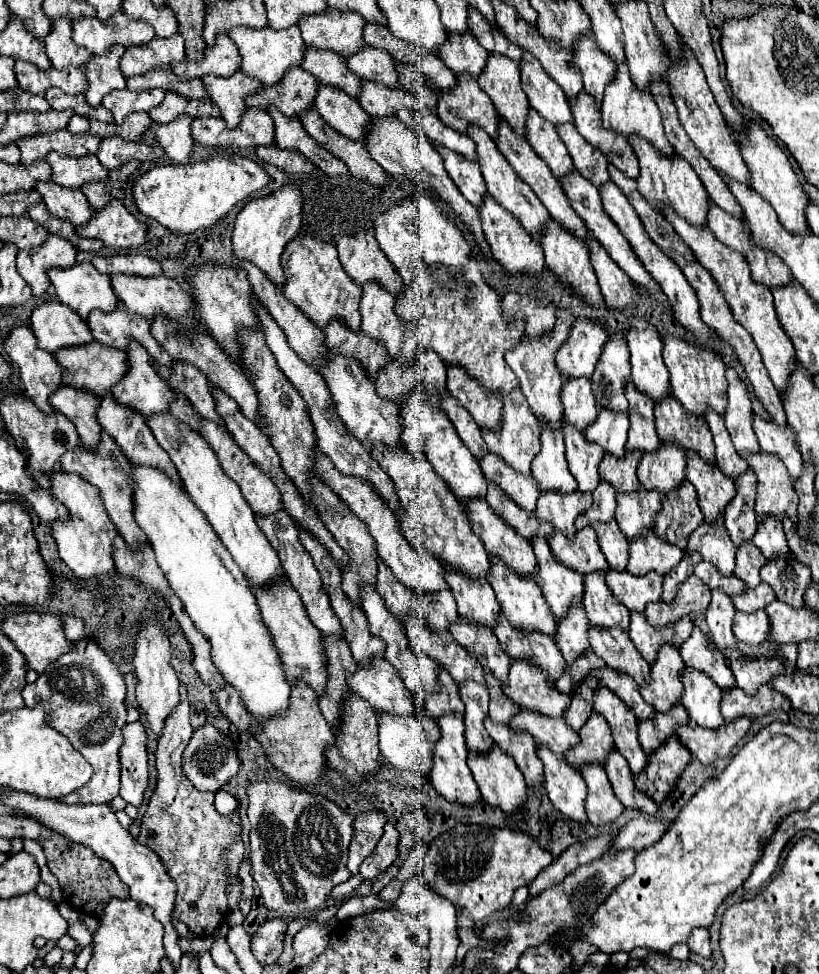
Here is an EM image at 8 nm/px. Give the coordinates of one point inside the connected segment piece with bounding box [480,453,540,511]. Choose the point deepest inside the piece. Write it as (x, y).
(522, 489)

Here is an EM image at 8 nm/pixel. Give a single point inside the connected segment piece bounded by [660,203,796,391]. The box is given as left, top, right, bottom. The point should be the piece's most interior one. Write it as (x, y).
(752, 306)

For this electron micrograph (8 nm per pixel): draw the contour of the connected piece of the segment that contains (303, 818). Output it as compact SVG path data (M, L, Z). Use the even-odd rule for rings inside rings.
M280 781L252 783L248 787L250 865L252 879L268 911L316 911L332 889L352 875L346 869L354 817L334 801L298 791Z

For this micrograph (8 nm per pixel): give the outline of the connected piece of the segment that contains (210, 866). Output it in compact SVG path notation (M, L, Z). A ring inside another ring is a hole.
M180 683L180 705L176 713L164 725L164 733L158 739L156 769L158 785L148 803L146 815L140 823L138 841L150 847L166 865L168 875L176 883L176 901L172 917L182 921L194 935L212 937L214 931L226 921L228 895L226 875L236 875L240 861L244 859L244 845L240 839L240 817L238 811L230 817L222 817L214 807L212 793L196 791L194 785L184 777L182 751L192 737L190 725L190 703L184 683Z

